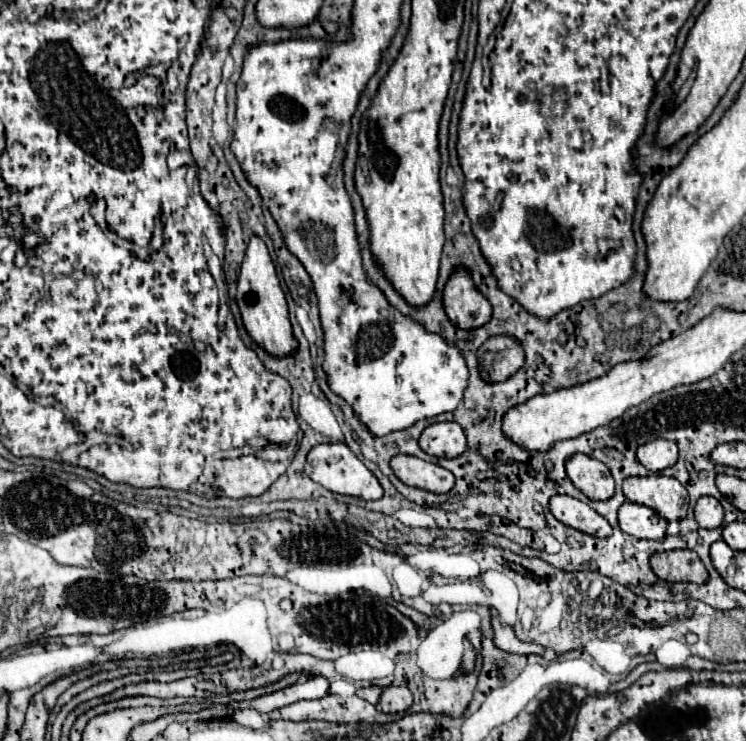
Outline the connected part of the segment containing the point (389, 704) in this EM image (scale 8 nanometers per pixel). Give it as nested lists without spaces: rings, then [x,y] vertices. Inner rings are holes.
[[[387,687],[381,693],[379,705],[385,713],[403,713],[413,703],[413,695],[407,687]]]

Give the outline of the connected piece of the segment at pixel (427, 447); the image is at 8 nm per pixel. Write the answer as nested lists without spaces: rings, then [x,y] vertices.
[[[445,421],[445,423],[429,425],[419,437],[419,447],[427,455],[433,455],[439,459],[453,459],[465,451],[467,441],[465,441],[463,429],[457,423]]]

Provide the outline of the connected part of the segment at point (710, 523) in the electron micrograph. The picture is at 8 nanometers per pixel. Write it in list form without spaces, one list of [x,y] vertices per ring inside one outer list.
[[[701,497],[695,507],[695,519],[705,529],[717,529],[723,523],[723,507],[715,497]]]

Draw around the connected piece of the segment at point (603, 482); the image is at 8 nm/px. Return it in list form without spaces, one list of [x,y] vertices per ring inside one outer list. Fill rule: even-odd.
[[[573,455],[567,461],[567,475],[573,485],[591,501],[607,501],[615,495],[615,481],[611,471],[597,459],[587,455]]]

